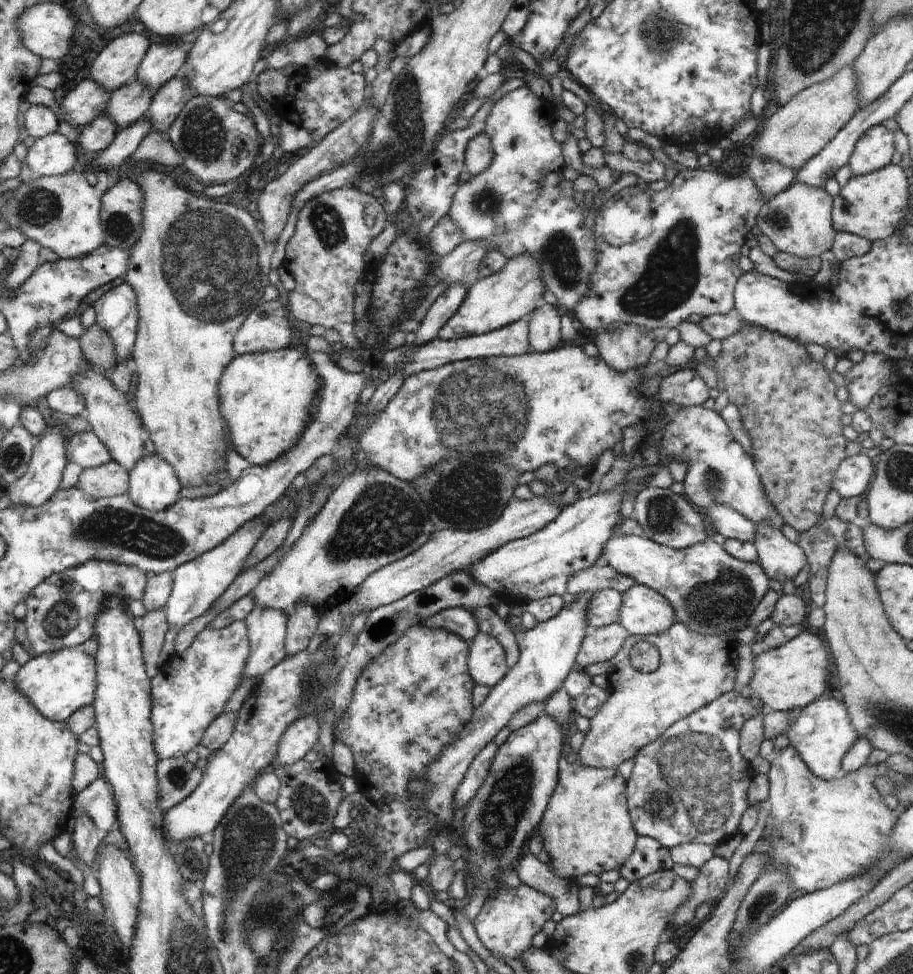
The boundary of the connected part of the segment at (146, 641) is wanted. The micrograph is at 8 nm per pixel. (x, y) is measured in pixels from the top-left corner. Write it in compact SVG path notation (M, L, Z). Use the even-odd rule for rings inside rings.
M164 609L146 611L134 618L134 624L141 638L141 649L145 669L150 678L159 671L160 650L164 644L164 635L169 629L169 622Z

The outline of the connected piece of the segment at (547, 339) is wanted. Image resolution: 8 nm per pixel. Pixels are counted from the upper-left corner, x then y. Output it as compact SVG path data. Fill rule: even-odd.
M544 303L530 316L529 343L536 353L545 353L558 348L563 339L560 335L560 316L557 306Z

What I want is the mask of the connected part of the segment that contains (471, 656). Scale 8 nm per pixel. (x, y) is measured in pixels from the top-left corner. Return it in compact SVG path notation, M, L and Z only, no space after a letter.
M478 633L470 642L467 665L476 685L496 686L509 669L503 646L486 633Z

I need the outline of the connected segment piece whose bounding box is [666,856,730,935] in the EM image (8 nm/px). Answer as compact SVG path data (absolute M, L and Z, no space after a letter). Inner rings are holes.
M714 856L699 870L698 878L689 882L691 893L688 900L674 915L666 935L672 934L681 926L688 924L693 919L696 908L701 904L709 902L716 905L716 902L725 894L728 876L730 876L728 860Z

